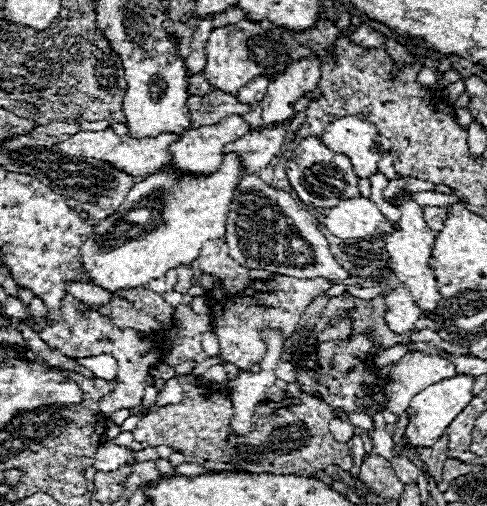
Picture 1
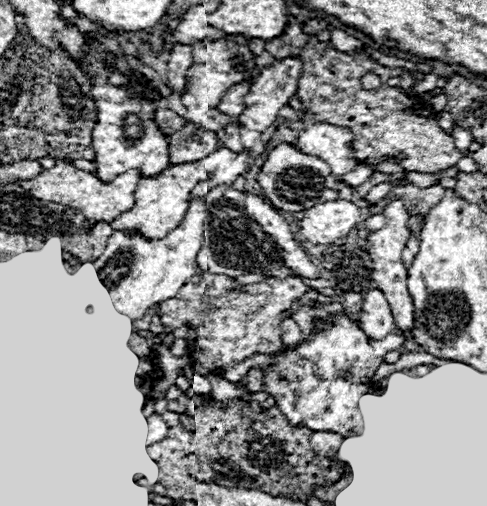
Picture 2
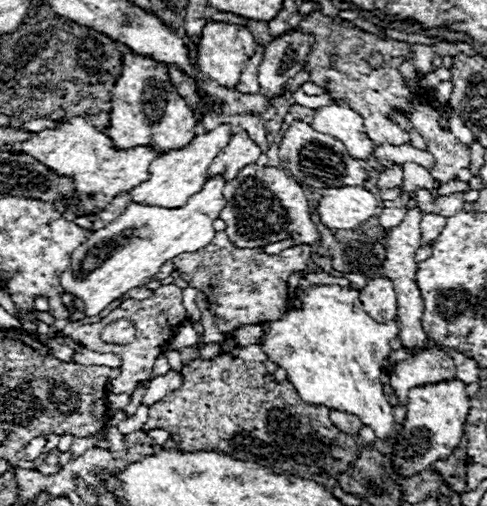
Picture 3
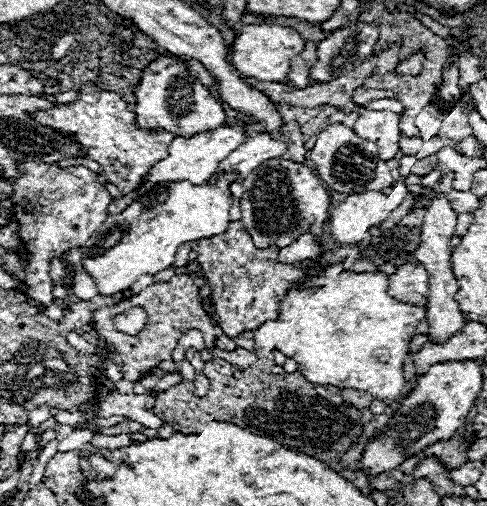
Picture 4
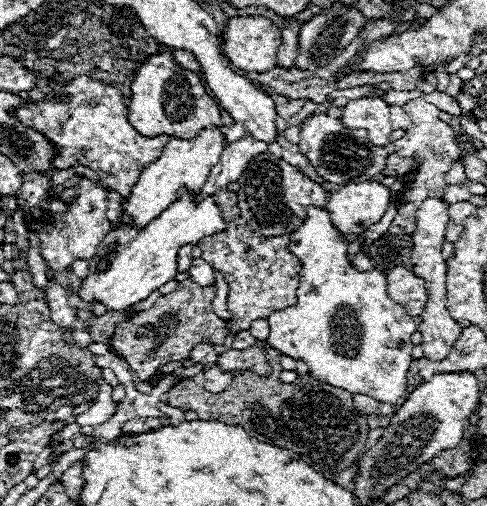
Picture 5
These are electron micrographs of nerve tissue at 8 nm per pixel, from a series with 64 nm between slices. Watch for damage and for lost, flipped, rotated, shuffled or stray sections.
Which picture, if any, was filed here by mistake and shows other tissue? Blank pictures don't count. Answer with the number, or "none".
none

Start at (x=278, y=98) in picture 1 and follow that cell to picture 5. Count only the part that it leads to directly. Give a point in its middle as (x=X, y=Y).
(x=323, y=38)

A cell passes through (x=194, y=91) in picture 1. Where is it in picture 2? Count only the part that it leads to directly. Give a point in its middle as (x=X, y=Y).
(x=168, y=122)

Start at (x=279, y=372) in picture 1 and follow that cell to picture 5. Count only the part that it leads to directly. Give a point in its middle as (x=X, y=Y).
(x=231, y=360)

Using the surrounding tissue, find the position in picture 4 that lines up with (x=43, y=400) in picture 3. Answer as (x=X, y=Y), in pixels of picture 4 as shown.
(x=41, y=378)

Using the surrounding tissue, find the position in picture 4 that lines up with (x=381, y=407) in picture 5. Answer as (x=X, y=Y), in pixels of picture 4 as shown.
(x=375, y=400)

